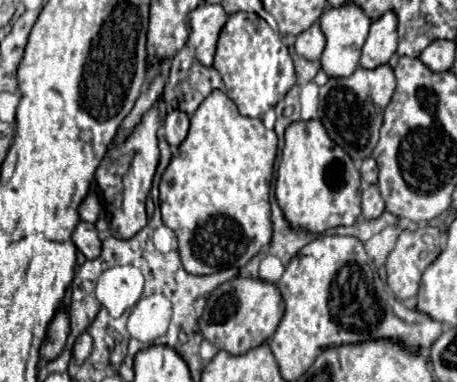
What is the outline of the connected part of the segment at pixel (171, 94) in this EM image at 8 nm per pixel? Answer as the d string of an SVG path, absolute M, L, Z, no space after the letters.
M184 46L174 58L172 58L172 70L170 80L164 86L164 100L188 116L194 114L194 110L202 104L202 100L212 92L220 90L222 78L214 68L202 66L192 46Z

